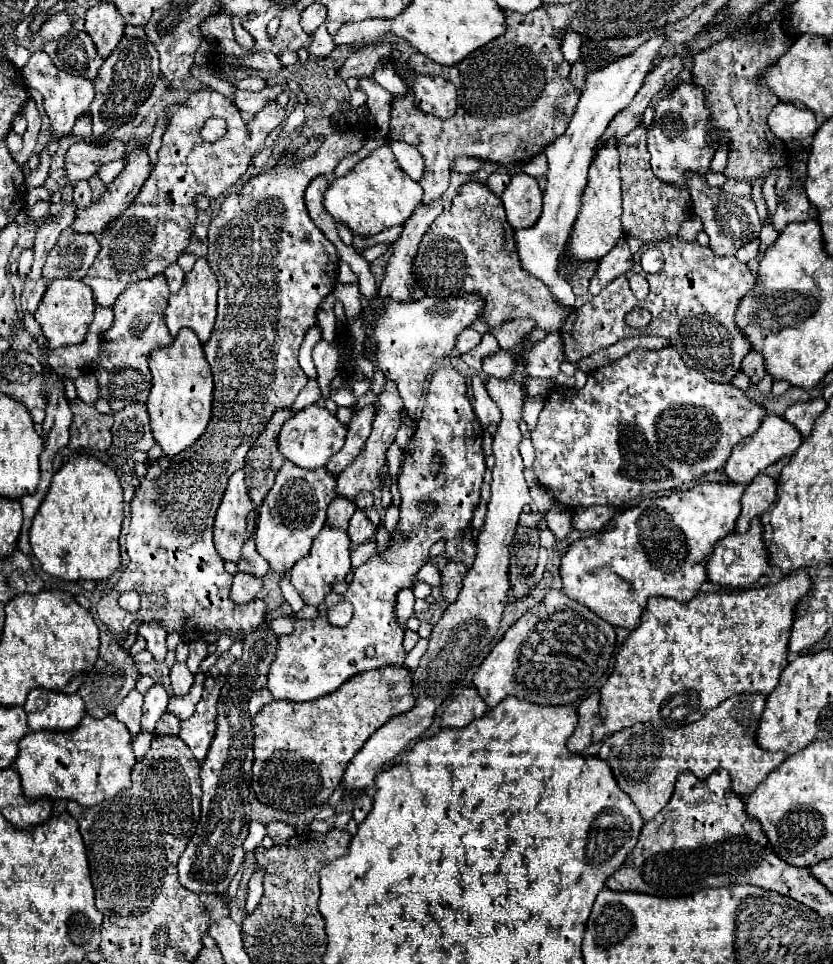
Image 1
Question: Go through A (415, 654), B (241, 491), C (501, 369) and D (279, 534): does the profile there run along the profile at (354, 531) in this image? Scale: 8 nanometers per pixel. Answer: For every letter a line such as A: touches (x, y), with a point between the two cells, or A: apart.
A: apart
B: apart
C: apart
D: apart

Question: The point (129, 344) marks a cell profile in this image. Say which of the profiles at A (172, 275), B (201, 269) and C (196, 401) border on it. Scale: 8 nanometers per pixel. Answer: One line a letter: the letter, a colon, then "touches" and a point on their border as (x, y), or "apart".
A: touches (167, 283)
B: touches (165, 318)
C: touches (149, 368)

